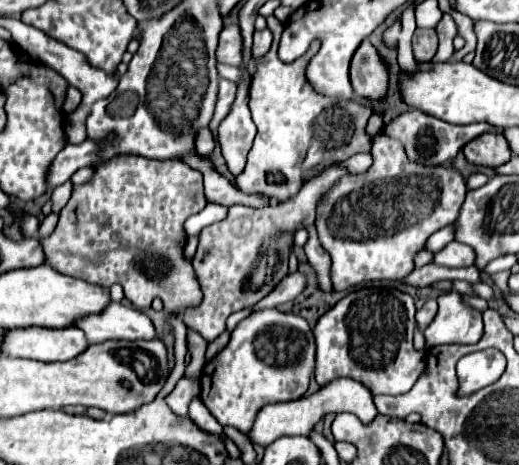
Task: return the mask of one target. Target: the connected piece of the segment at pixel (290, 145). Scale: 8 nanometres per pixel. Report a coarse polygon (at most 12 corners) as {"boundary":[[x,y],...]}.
{"boundary":[[257,61],[245,193],[295,197],[323,169],[371,151],[373,107],[325,97],[305,69]]}

